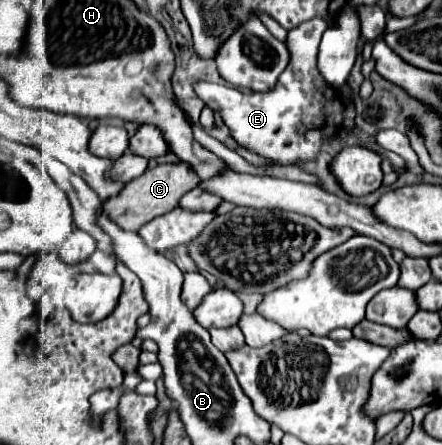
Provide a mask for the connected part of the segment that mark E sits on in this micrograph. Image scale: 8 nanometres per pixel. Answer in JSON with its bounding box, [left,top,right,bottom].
[196,19,344,165]

